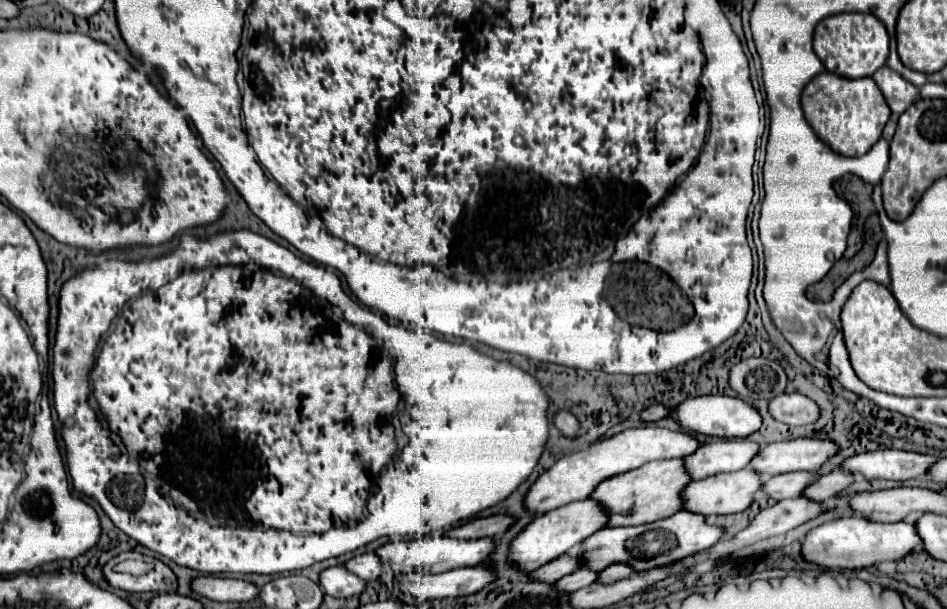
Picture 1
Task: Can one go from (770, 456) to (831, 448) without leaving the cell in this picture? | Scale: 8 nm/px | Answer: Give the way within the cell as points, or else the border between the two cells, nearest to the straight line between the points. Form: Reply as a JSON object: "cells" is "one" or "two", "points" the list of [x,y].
{"cells":"one","points":[[801,450]]}

